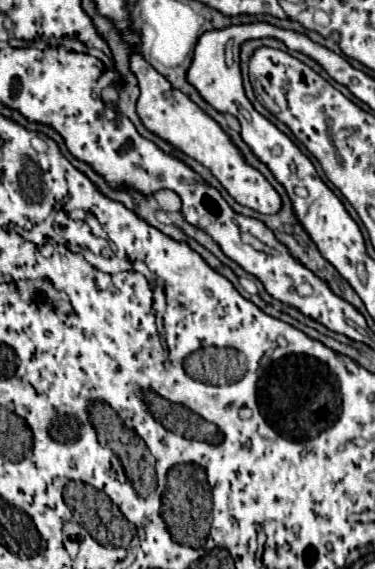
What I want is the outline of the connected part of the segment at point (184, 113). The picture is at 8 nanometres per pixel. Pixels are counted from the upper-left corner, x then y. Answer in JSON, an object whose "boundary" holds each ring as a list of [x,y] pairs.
{"boundary":[[[132,54],[130,64],[132,64],[132,72],[138,76],[138,84],[142,90],[136,110],[150,132],[158,134],[162,140],[174,144],[184,154],[188,154],[190,158],[210,169],[222,186],[228,190],[228,194],[242,206],[248,206],[262,214],[276,214],[282,208],[280,194],[262,176],[262,172],[258,172],[244,160],[238,146],[230,140],[230,136],[220,128],[220,124],[214,118],[210,118],[200,106],[196,106],[184,92],[176,90],[140,54]]]}

